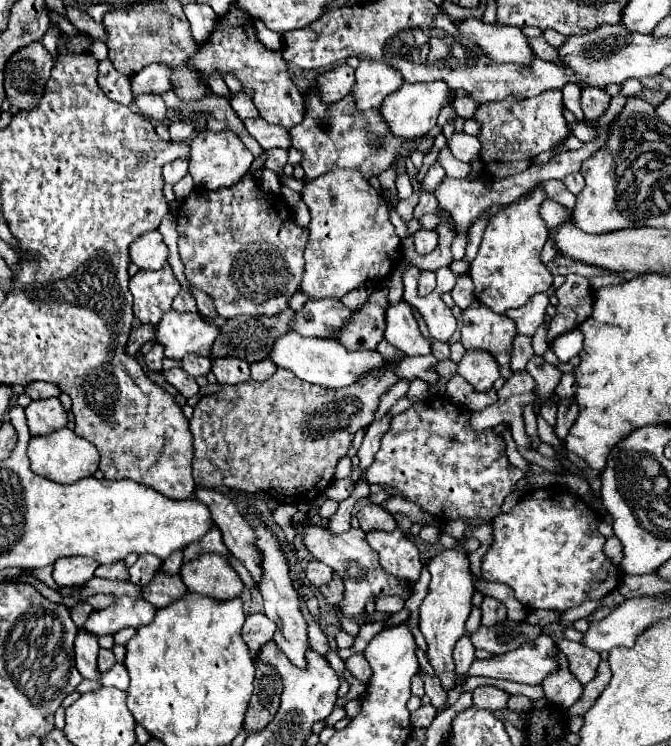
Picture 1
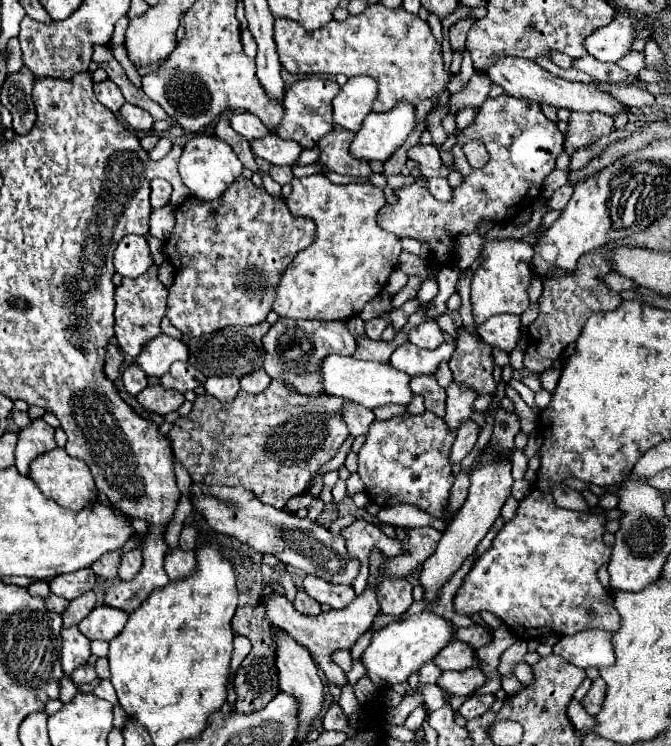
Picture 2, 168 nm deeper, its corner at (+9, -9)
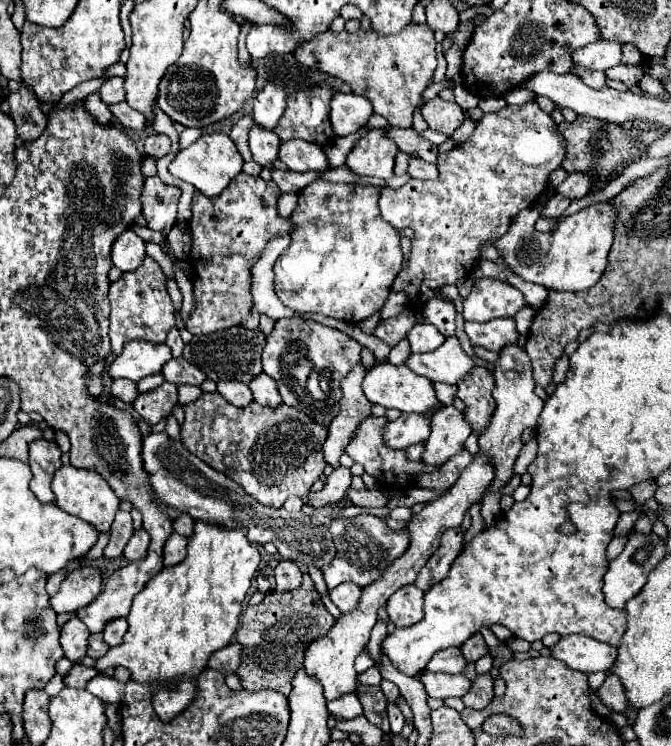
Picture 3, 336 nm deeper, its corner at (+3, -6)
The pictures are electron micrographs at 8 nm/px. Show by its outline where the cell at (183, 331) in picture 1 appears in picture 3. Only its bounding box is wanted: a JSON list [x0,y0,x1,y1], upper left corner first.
[108,341,170,383]

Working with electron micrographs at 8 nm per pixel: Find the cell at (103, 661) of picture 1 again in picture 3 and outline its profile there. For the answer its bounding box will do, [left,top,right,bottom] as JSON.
[64,663,98,689]

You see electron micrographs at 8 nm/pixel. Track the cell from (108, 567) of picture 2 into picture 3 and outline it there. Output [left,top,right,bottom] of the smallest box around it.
[104,511,134,559]

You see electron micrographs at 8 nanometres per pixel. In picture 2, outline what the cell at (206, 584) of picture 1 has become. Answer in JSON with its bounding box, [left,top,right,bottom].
[164,550,196,580]

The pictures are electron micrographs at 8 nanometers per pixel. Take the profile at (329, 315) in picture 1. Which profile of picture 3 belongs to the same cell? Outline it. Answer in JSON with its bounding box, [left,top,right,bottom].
[262,317,362,427]

